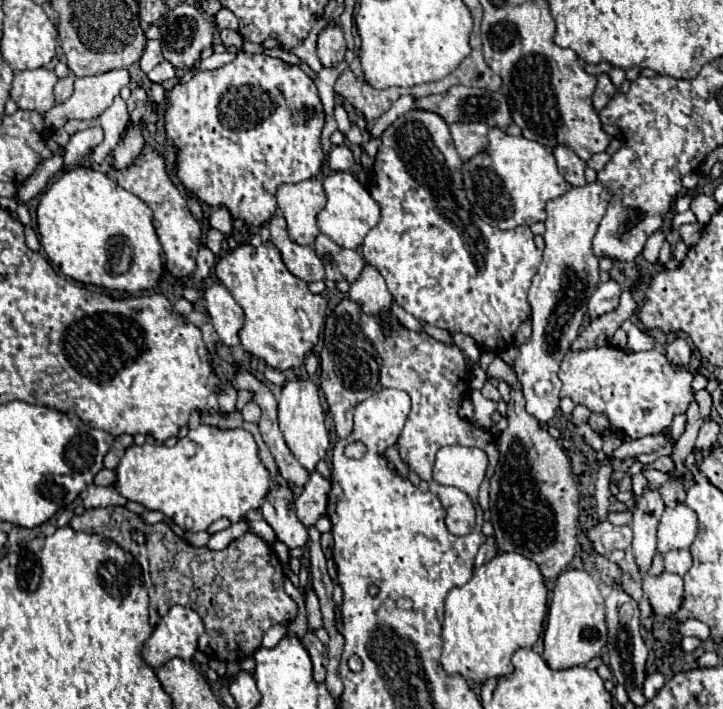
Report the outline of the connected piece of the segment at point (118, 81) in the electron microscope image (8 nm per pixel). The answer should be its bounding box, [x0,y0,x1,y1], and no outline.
[44,69,130,129]

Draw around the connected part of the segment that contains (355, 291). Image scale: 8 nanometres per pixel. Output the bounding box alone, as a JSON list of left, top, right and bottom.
[348,263,392,315]

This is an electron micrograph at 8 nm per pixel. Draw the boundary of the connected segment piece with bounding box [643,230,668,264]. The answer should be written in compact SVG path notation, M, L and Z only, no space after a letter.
M659 230L648 238L643 250L643 257L650 263L655 264L658 261L662 244L666 240L667 231Z

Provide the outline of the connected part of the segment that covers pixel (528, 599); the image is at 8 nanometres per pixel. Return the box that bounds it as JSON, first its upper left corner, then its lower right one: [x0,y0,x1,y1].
[442,553,548,683]

